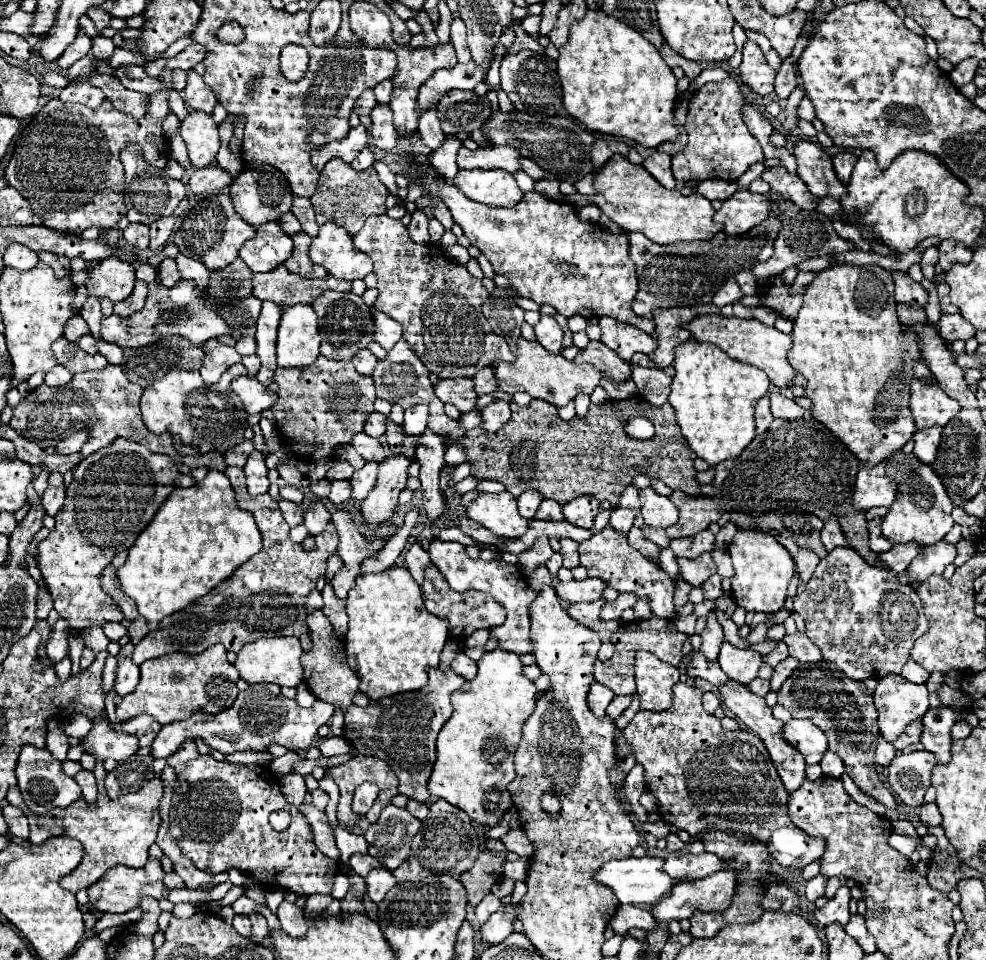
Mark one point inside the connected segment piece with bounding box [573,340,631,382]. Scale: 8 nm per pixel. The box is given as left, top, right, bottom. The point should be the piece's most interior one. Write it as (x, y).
(595, 353)

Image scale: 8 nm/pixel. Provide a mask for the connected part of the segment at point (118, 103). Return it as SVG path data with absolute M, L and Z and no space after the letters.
M91 74L89 76L89 84L97 86L103 90L105 98L121 112L129 114L129 116L135 116L135 118L141 118L143 112L147 110L147 104L149 104L149 98L147 94L141 94L141 92L133 92L133 90L127 90L117 76L105 76L105 74Z

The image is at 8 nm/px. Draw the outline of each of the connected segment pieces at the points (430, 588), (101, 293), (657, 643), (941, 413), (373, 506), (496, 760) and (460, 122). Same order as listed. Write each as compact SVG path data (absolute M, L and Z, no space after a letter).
M437 566L425 568L425 584L421 586L421 592L423 592L425 608L435 616L445 618L449 622L449 632L453 636L467 638L479 628L489 630L497 624L505 622L505 608L501 608L501 604L497 604L497 600L493 600L493 596L487 596L485 592L477 592L477 590L469 590L469 592L461 592L461 594L453 592L449 588L449 584L445 584L445 576L441 576Z
M107 258L101 260L93 272L89 270L87 280L83 282L87 288L87 294L101 300L109 298L113 304L125 300L135 286L135 268L129 262L123 262L119 258Z
M649 618L649 620L635 620L621 624L621 628L613 634L613 646L615 654L607 662L595 662L595 680L599 684L605 684L611 688L615 694L634 694L636 693L636 683L634 674L634 661L637 650L647 650L661 658L667 664L679 666L681 664L681 646L687 640L685 634L681 634L671 620L663 618Z
M915 362L909 410L917 428L929 428L935 424L945 426L959 412L959 402L949 398L939 388L937 380L925 364Z
M393 456L383 460L381 472L377 474L375 490L361 504L363 524L371 534L379 524L391 520L399 506L399 492L407 486L407 468L411 460L405 456Z
M501 648L485 652L477 662L477 676L453 692L453 714L437 736L437 758L429 778L429 792L461 808L471 820L497 826L513 806L507 784L515 778L513 754L521 740L523 722L535 708L535 684L523 676L519 656Z
M449 90L437 106L437 116L445 134L479 130L489 114L489 98L475 94L475 90Z

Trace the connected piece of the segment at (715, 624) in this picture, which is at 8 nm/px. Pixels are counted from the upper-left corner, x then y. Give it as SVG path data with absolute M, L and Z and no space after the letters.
M709 612L707 614L707 626L705 630L701 632L701 638L703 638L703 646L701 646L701 652L707 656L709 662L717 662L717 656L719 656L719 648L723 644L723 628L715 616L715 612Z

